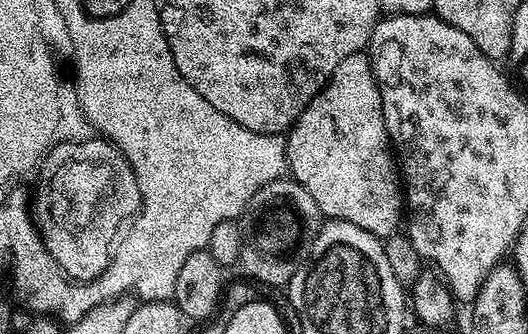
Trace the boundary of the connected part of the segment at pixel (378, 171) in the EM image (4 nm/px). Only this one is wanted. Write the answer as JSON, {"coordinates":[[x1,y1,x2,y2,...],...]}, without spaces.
{"coordinates":[[366,52,354,53,337,63,337,71,327,85,305,107,285,137,287,168,290,176,317,203,320,214,332,221,353,223,380,239,396,236,405,217,405,186,393,152,385,115,381,107,381,91,371,70,371,58]]}

